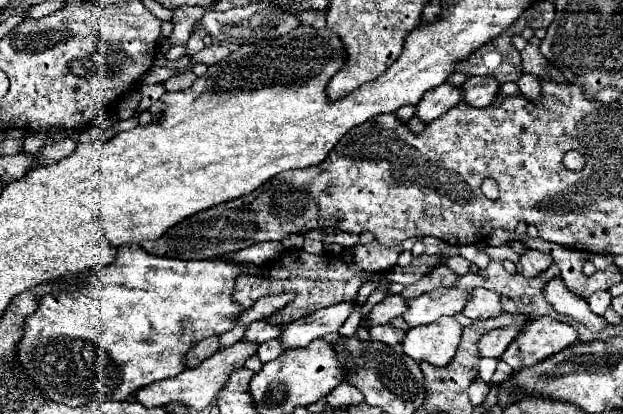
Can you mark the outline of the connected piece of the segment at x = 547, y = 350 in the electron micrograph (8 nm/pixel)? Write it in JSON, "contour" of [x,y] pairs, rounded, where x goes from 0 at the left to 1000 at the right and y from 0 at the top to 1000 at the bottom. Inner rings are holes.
{"contour":[[[867,766],[844,785],[841,804],[835,804],[835,814],[809,848],[803,867],[831,896],[857,886],[864,872],[873,872],[928,824],[931,809],[918,785],[886,766]]]}

